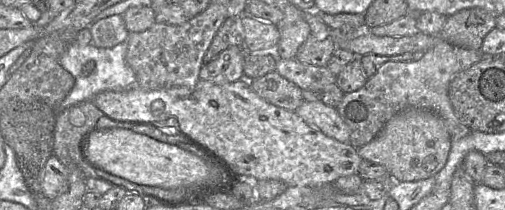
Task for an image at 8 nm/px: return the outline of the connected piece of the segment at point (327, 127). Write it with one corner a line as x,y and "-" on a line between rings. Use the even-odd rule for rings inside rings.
321,100
304,101
295,113
326,136
342,143
350,143
350,129
336,108
325,105

